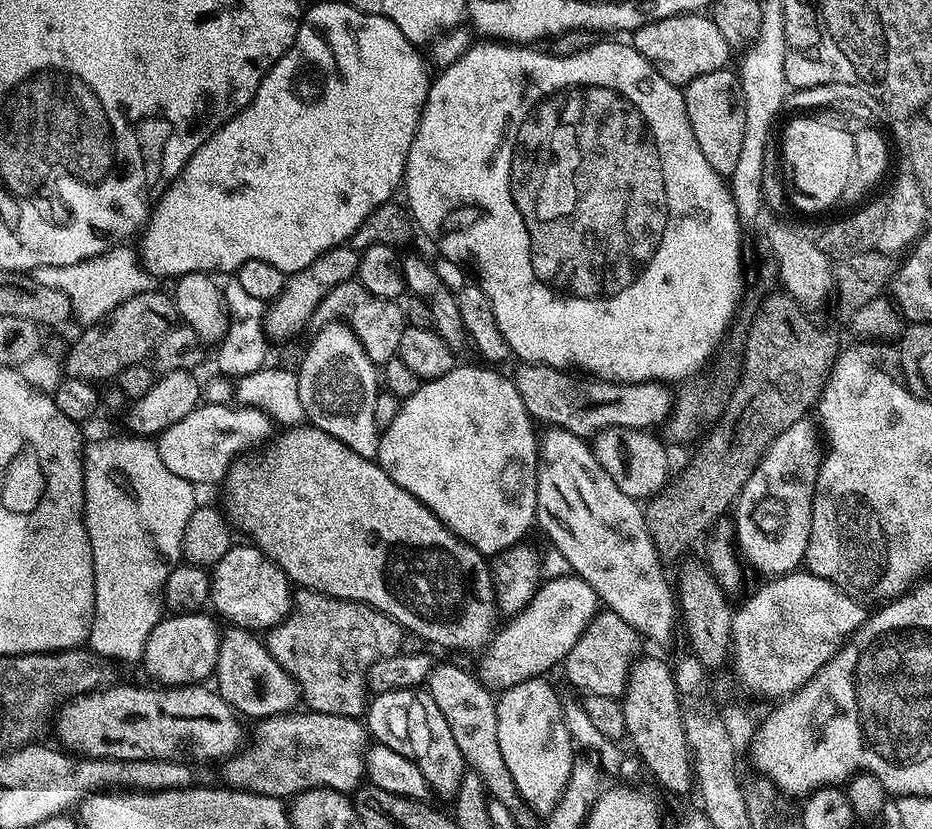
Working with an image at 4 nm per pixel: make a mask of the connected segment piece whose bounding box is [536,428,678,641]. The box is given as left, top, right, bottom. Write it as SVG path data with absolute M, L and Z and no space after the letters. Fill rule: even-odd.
M548 428L547 431L545 431L545 433L546 433L545 436L543 433L543 435L541 435L538 440L538 451L540 454L540 462L536 469L536 477L538 478L538 502L536 503L536 524L538 525L538 528L541 528L541 530L544 531L546 535L548 535L548 540L550 542L548 544L551 545L553 549L556 549L561 552L562 557L565 559L565 562L569 564L571 571L575 573L575 575L582 577L583 580L585 580L588 583L588 585L590 585L591 588L596 592L597 601L599 601L599 603L603 605L603 607L607 609L607 611L613 612L614 614L618 614L618 618L622 618L622 622L630 622L630 626L634 626L634 630L636 632L639 632L641 637L643 637L645 641L666 639L667 636L671 634L672 627L675 626L676 620L678 624L678 616L677 616L678 604L677 604L677 601L675 600L674 592L672 596L672 590L668 586L667 580L664 578L663 567L665 567L665 565L662 563L661 556L658 550L655 548L655 544L651 540L651 536L648 533L647 524L644 521L645 509L641 507L641 505L637 503L637 501L631 500L631 498L627 496L626 494L622 494L622 490L618 490L618 486L614 486L614 478L610 478L610 474L606 474L606 470L602 470L602 466L598 462L598 458L596 457L595 451L593 451L593 449L590 447L589 441L585 439L585 437L575 436L574 434L570 434L569 432L562 430L561 428Z

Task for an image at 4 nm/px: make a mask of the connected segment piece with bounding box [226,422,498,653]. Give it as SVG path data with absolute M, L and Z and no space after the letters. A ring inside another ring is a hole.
M304 422L299 427L289 427L284 435L268 453L260 460L260 465L255 468L252 464L237 463L226 478L228 496L232 499L231 515L240 519L240 528L249 532L251 543L266 553L281 570L288 575L293 585L309 592L321 592L323 596L333 596L339 600L353 600L359 604L368 604L377 608L390 619L397 620L400 627L413 636L421 636L429 645L437 644L440 648L449 648L452 652L476 652L488 648L492 643L494 633L497 631L496 616L496 584L492 581L492 569L489 561L474 546L470 546L462 538L458 538L450 531L437 516L428 509L410 490L398 486L386 470L380 468L375 459L354 454L350 446L338 442L326 430L318 430L311 424Z

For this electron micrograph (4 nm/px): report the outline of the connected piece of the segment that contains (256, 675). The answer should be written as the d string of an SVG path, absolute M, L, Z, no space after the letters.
M235 626L223 633L214 673L215 687L224 701L241 717L283 716L301 703L300 687L296 679L282 670L280 663L269 654L267 643L256 636L259 635L255 631Z

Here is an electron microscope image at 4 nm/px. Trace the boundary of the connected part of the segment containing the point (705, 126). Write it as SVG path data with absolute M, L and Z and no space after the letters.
M725 66L718 70L710 70L710 74L702 74L702 78L694 78L683 85L682 91L686 102L686 118L690 118L690 130L694 130L694 138L706 162L719 175L731 178L737 166L740 151L742 151L742 133L746 131L746 102L742 98L740 77L731 67Z

